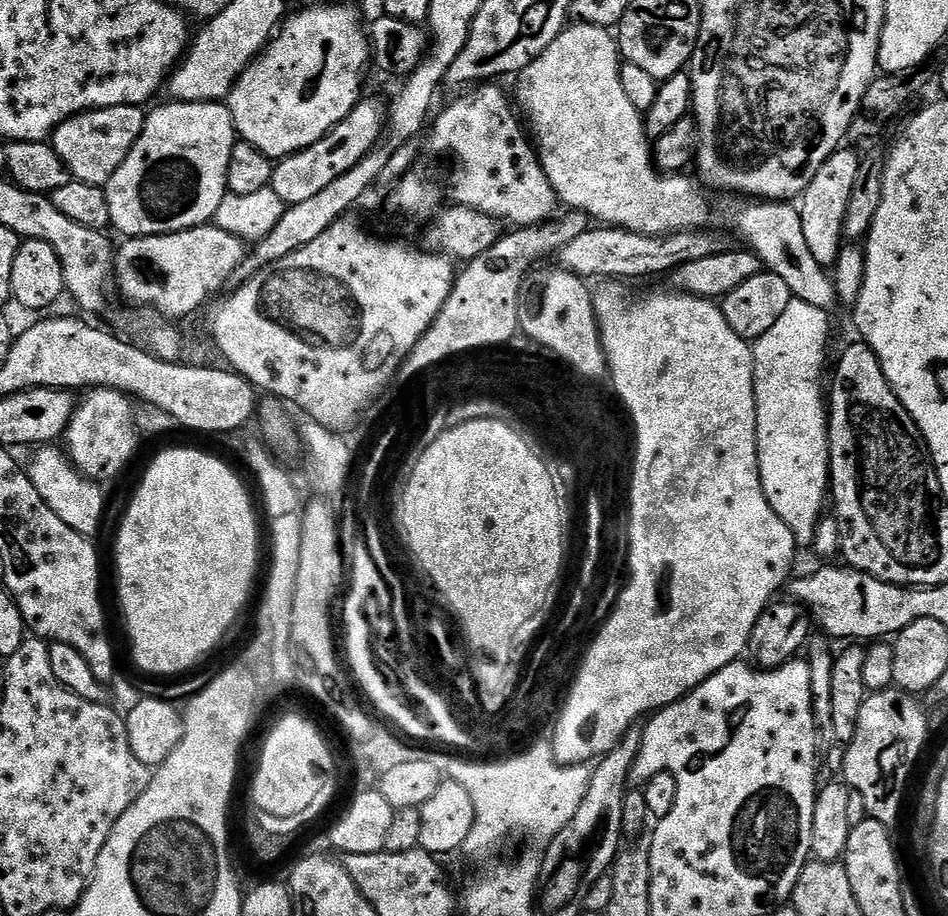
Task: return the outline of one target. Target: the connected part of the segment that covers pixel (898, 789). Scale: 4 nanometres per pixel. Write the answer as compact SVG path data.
M884 688L881 692L865 695L862 710L858 714L858 726L852 741L844 748L844 763L842 765L843 783L852 792L862 794L862 806L867 819L877 820L890 830L900 820L900 807L904 804L904 791L908 788L908 779L912 776L912 767L928 740L928 720L924 717L924 708L917 697L903 688Z

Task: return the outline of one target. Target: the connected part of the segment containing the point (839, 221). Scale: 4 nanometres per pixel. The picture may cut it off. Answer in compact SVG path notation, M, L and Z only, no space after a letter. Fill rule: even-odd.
M848 146L836 149L826 162L822 162L822 170L814 174L810 186L806 186L804 195L799 197L798 207L802 218L802 234L806 234L806 246L810 246L810 254L818 258L825 266L836 263L844 240L844 215L850 202L850 194L854 181L858 178L858 166L861 153L851 152Z

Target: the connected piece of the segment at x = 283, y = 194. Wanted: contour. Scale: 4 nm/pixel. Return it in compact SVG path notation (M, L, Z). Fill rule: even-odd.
M361 99L360 103L342 118L327 132L318 142L306 146L302 151L294 153L293 156L283 157L272 169L271 187L285 204L297 204L306 202L306 198L314 198L314 194L326 190L334 178L342 178L354 166L368 155L383 136L386 127L386 108L376 100Z

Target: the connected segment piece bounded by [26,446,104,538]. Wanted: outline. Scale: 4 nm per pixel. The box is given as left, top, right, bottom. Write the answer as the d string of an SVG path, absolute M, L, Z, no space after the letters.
M40 446L35 449L32 461L26 464L30 482L34 482L34 490L42 494L42 502L66 522L78 534L92 538L104 520L104 492L97 481L78 471L75 464L68 459L68 453L60 446Z

